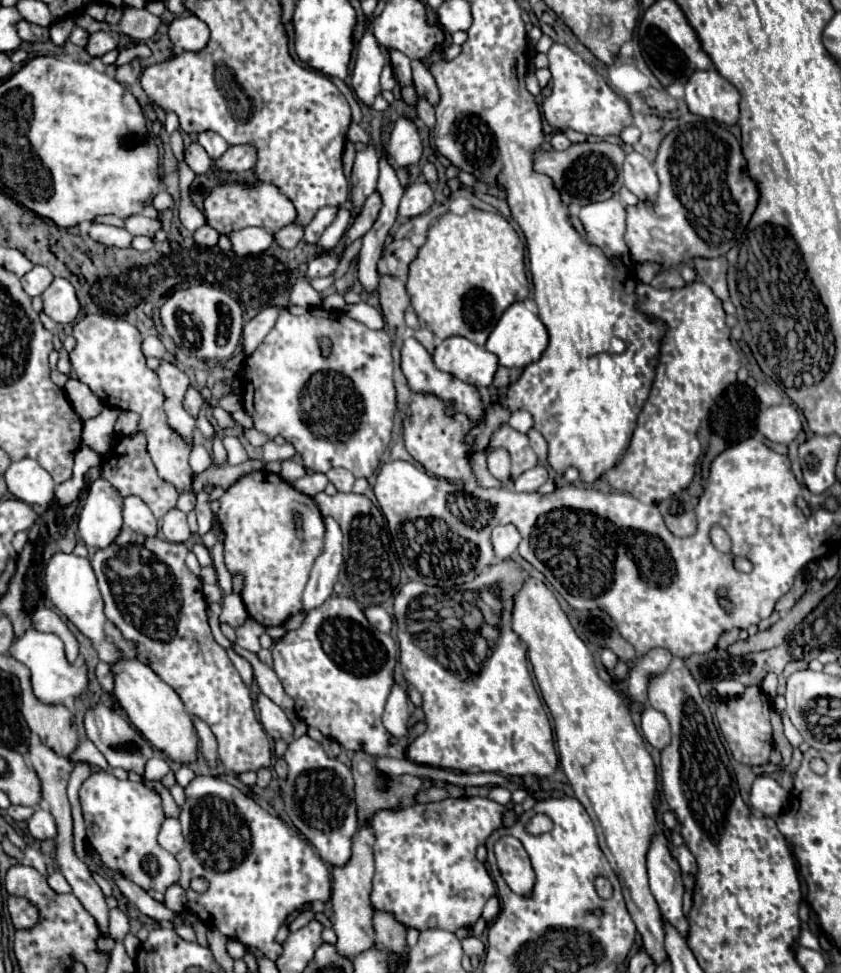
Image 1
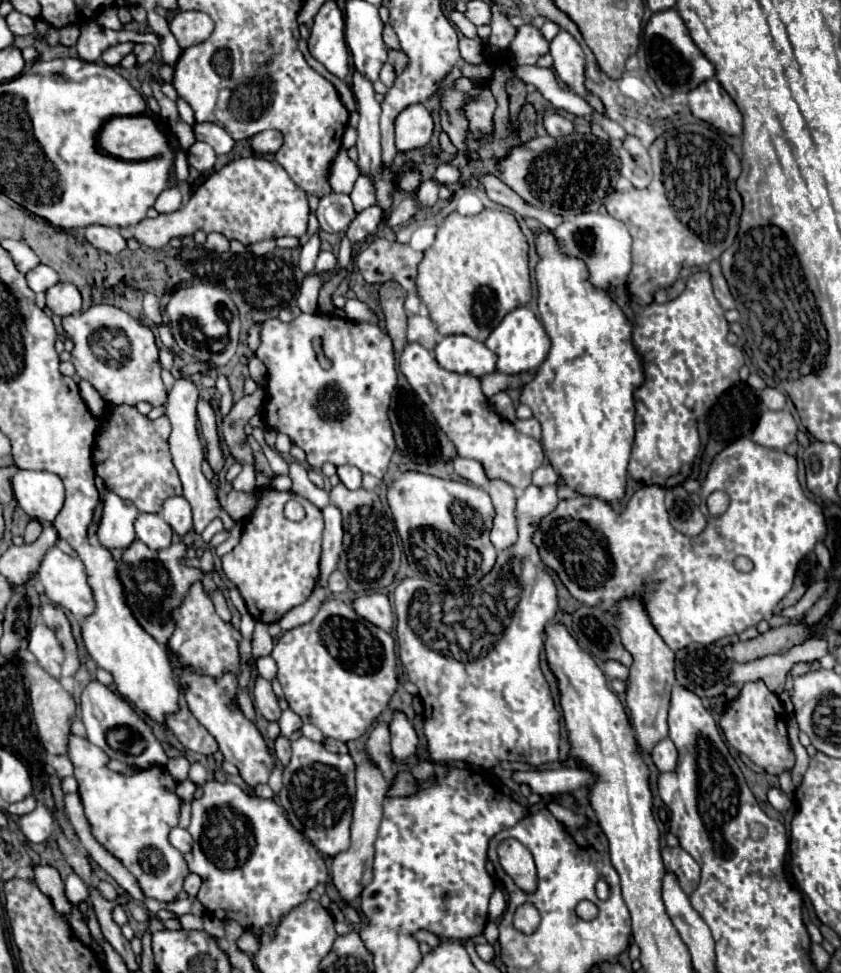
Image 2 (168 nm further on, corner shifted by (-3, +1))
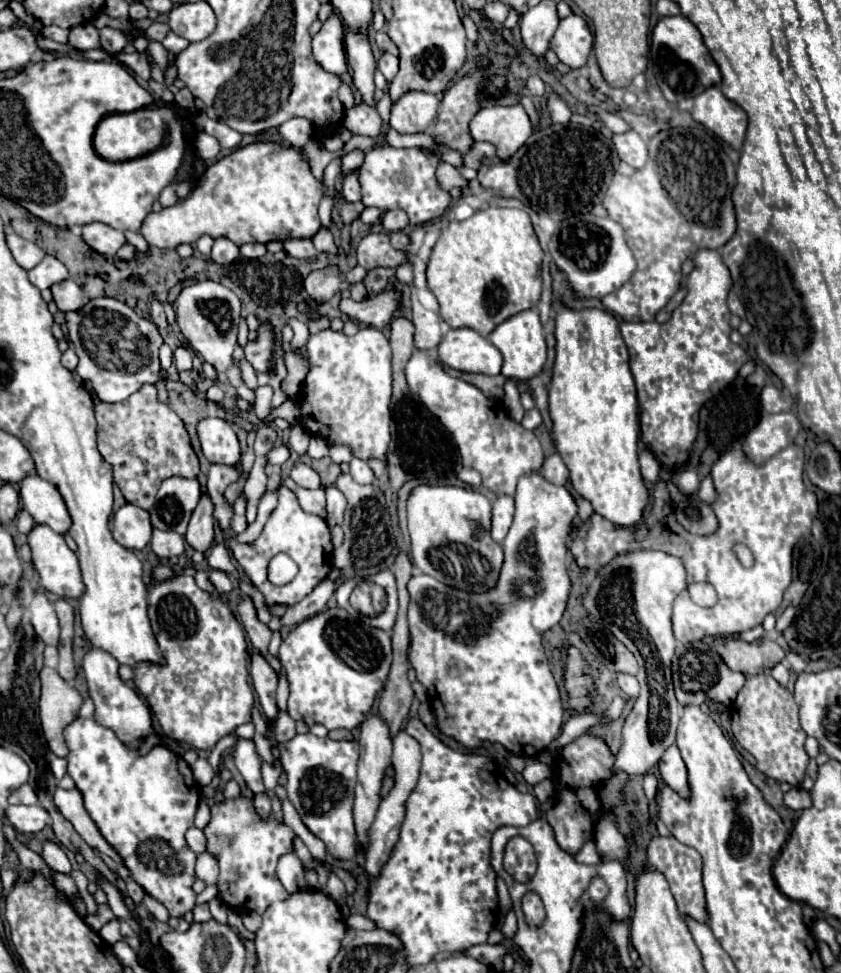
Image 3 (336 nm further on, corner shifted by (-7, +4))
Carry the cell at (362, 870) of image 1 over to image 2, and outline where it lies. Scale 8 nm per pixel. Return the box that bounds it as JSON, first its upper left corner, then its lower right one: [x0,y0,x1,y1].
[332,762,388,904]

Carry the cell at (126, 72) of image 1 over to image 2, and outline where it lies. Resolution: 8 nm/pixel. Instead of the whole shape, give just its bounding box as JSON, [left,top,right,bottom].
[134,44,156,66]

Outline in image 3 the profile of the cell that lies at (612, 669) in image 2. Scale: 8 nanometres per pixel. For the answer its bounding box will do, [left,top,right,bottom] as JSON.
[616,673,640,699]

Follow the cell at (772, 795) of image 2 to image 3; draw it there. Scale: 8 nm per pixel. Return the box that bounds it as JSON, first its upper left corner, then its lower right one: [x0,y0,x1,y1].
[784,789,812,809]

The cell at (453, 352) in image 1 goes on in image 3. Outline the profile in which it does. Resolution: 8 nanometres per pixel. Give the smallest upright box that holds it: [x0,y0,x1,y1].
[438,329,502,375]

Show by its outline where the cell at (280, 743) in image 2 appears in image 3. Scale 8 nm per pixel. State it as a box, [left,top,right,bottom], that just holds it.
[274,711,296,745]

